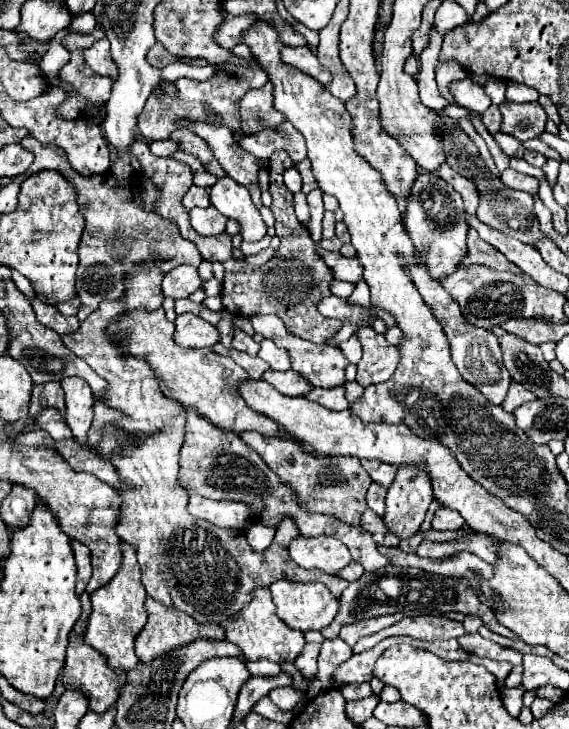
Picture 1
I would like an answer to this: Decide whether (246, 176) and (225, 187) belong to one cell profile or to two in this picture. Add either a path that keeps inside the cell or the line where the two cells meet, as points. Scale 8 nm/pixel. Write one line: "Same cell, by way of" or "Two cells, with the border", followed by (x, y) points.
Two cells, with the border (227, 175), (248, 189), (253, 203), (259, 209)

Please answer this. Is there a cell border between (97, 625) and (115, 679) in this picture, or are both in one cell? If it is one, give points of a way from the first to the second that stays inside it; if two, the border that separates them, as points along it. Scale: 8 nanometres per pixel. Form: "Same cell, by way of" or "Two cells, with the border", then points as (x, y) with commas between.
Two cells, with the border (90, 595), (93, 612), (88, 620), (84, 640), (86, 644), (89, 644), (94, 650), (97, 650), (102, 656), (106, 657), (110, 668), (127, 671)

